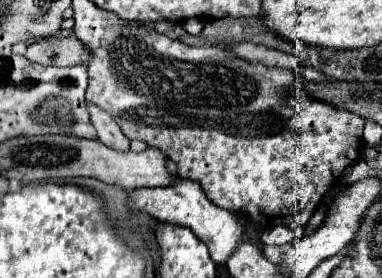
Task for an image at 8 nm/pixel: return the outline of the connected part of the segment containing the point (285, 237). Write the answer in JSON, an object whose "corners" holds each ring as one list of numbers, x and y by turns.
{"corners":[[279,225,279,227,271,229,271,231,265,231,261,235,261,241,263,241,263,245,277,245,277,247,281,247,281,245,287,245,291,241,297,241,303,235,303,231,305,229,291,229,291,227,287,229,285,225]]}

